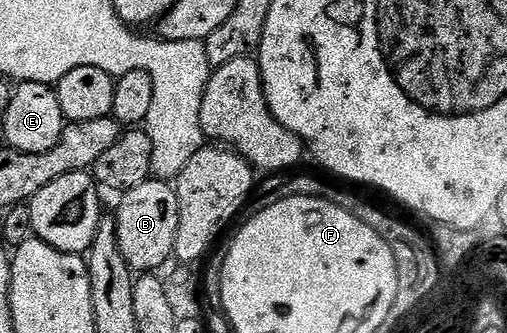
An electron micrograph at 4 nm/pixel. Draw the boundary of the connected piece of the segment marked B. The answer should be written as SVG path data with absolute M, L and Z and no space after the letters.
M151 178L143 186L135 186L120 197L121 205L115 213L119 250L137 274L153 274L173 256L175 230L179 226L177 189L172 183Z

